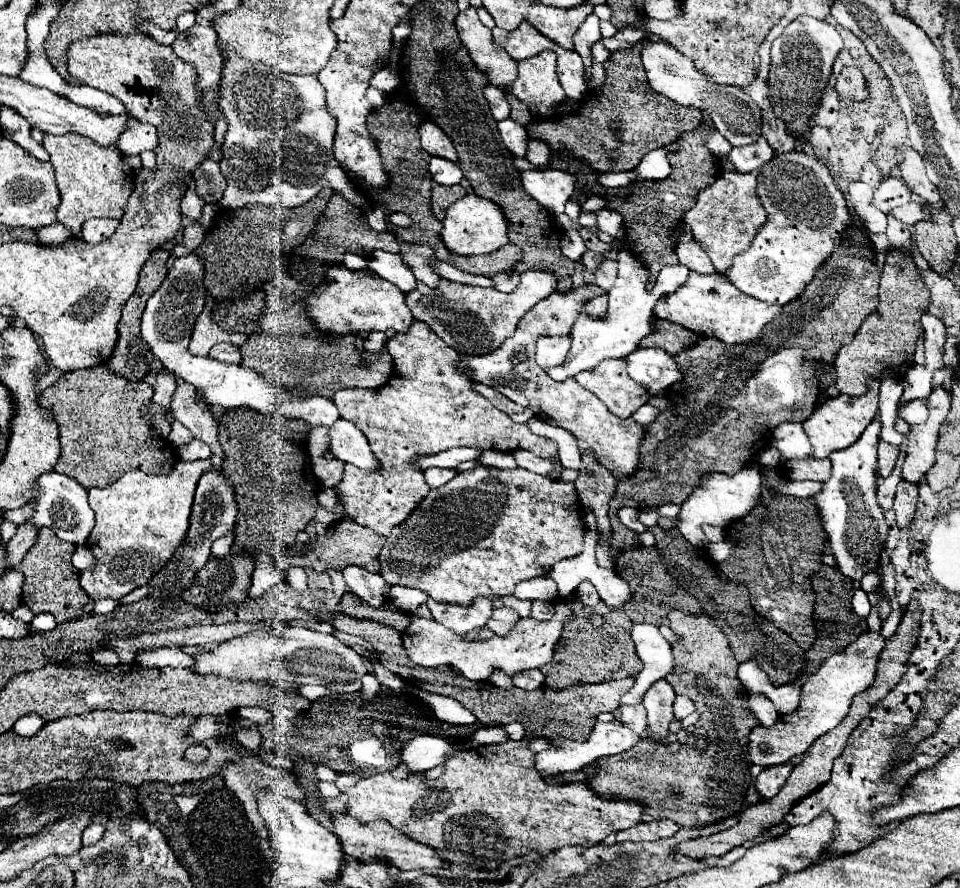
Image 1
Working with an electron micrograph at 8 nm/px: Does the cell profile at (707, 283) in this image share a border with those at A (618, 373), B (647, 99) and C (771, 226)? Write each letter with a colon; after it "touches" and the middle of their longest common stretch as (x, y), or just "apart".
A: apart
B: apart
C: touches (750, 294)

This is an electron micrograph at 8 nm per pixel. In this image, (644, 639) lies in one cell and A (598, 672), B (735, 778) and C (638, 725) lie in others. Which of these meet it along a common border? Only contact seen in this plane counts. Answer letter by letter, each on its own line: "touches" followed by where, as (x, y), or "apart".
A: touches (635, 650)
B: touches (673, 663)
C: touches (631, 704)

